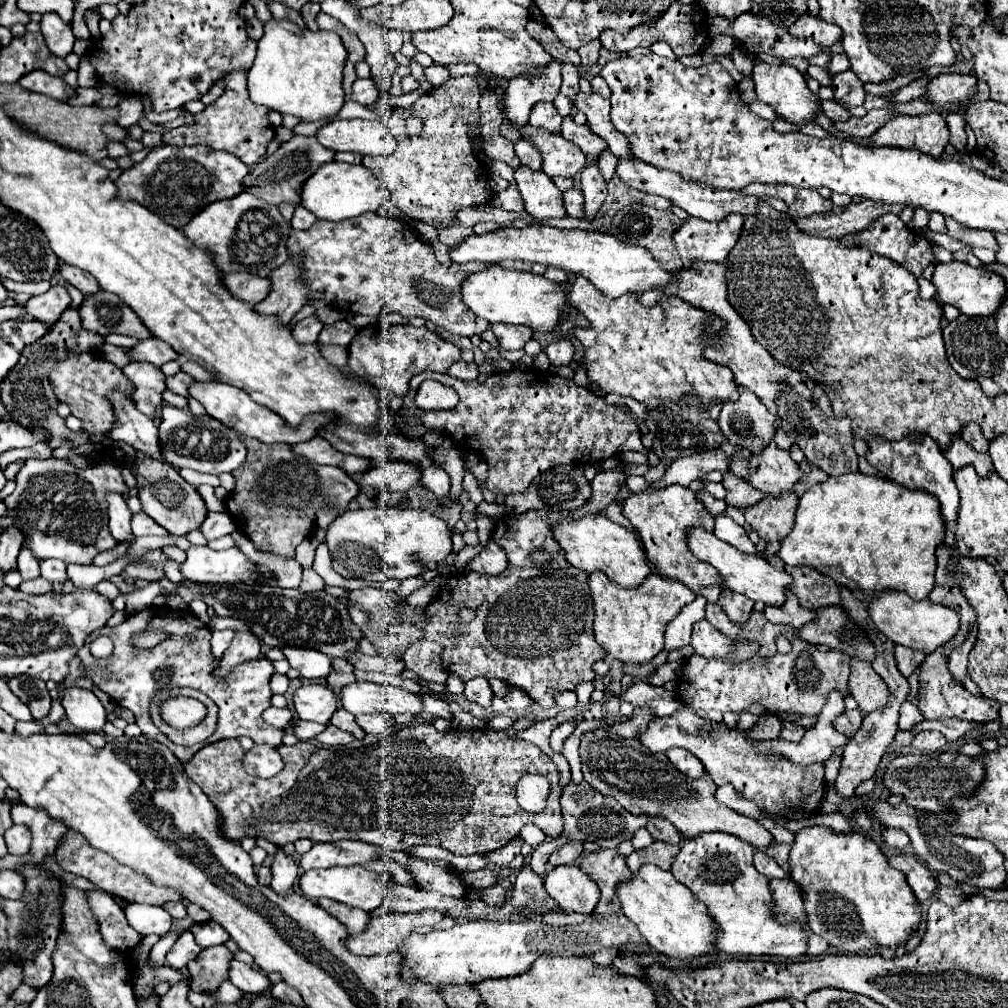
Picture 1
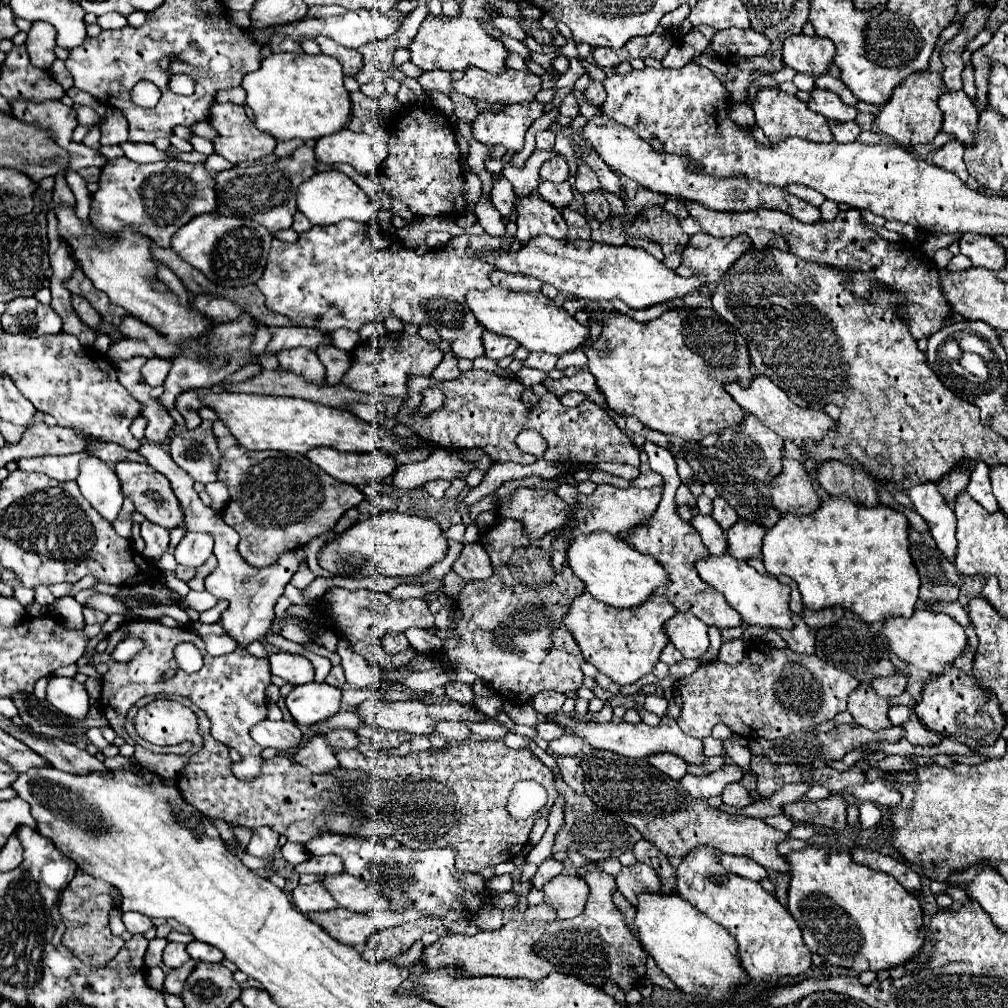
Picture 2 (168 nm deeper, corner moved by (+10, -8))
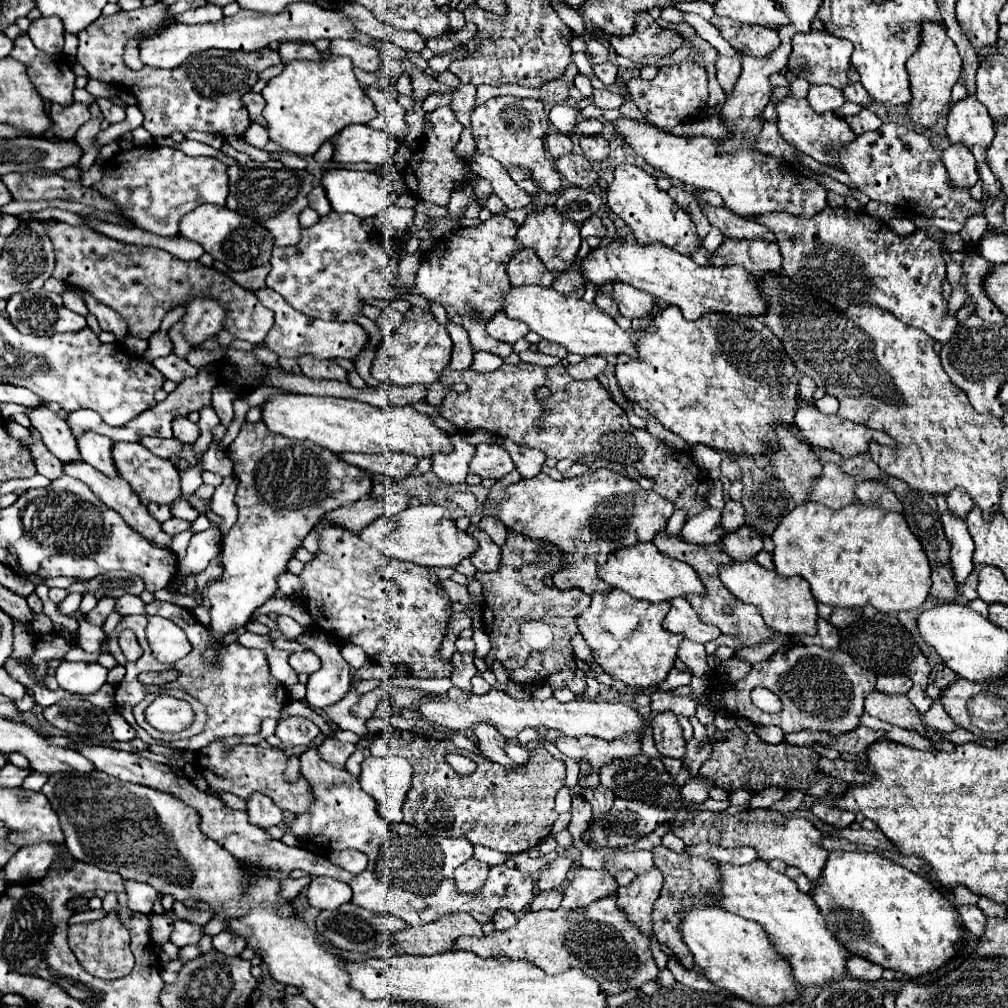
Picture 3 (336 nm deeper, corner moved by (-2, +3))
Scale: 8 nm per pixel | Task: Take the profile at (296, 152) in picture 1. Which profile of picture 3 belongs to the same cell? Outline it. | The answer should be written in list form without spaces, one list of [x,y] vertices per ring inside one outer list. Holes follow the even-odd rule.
[[[242,164],[228,166],[228,180],[230,180],[230,196],[226,206],[234,212],[248,216],[250,220],[260,222],[266,226],[276,246],[290,246],[300,242],[300,212],[308,206],[308,192],[314,188],[314,174],[308,170],[286,170],[286,168],[246,168]]]

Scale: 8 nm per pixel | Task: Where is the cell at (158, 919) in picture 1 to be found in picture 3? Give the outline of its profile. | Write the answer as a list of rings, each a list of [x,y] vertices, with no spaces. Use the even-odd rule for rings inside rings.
[[[126,880],[126,894],[128,894],[128,908],[132,912],[140,912],[140,914],[152,914],[154,902],[158,898],[158,892],[154,888],[148,888],[148,884],[142,882],[132,882]]]

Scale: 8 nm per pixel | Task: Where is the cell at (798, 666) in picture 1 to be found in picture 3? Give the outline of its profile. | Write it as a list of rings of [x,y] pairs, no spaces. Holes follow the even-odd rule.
[[[796,644],[786,652],[776,652],[770,660],[752,664],[752,670],[740,680],[724,678],[718,686],[718,696],[724,712],[734,714],[736,718],[746,718],[752,724],[772,724],[782,728],[784,734],[812,728],[828,730],[836,736],[860,726],[858,716],[864,712],[864,698],[874,686],[876,674],[860,668],[846,652]],[[756,686],[772,690],[782,700],[782,710],[778,714],[768,714],[750,704],[750,692]]]

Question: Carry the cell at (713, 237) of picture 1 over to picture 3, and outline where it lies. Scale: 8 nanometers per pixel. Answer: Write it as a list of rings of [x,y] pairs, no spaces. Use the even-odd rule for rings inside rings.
[[[728,240],[712,252],[710,264],[714,266],[730,266],[740,264],[746,272],[760,276],[768,270],[778,272],[782,264],[782,256],[776,242],[766,240]]]

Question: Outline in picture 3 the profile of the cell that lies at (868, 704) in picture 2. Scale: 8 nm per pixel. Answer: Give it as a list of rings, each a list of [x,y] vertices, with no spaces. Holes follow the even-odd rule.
[[[874,690],[866,696],[864,710],[870,716],[876,716],[888,724],[896,724],[906,730],[916,730],[918,734],[928,738],[938,750],[952,752],[956,748],[950,740],[942,738],[942,732],[936,732],[920,722],[918,710],[912,706],[912,702],[904,694],[884,694],[884,692]]]

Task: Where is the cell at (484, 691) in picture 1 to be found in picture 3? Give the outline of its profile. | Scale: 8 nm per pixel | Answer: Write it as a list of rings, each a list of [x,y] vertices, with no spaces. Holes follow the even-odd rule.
[[[454,652],[452,656],[452,664],[454,664],[454,670],[452,670],[452,684],[460,690],[472,690],[472,684],[470,680],[478,674],[476,666],[474,666],[474,654],[460,654],[460,652]]]

